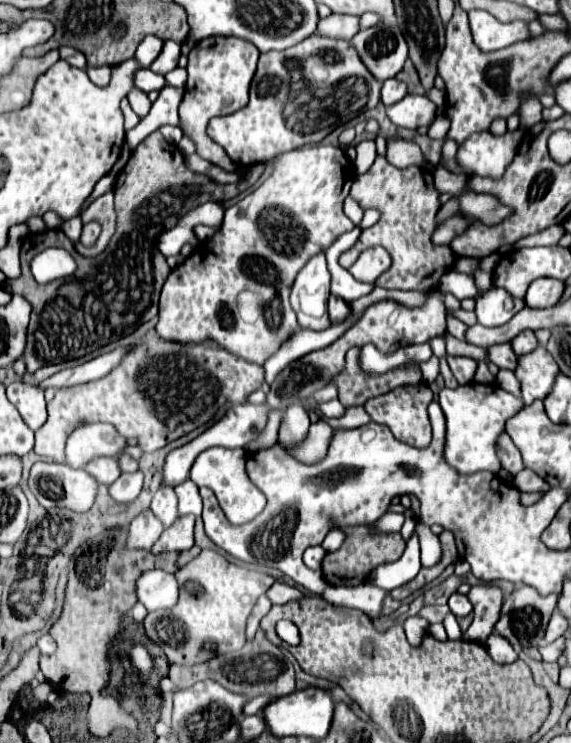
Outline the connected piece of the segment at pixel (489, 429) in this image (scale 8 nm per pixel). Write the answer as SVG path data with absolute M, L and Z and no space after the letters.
M468 383L458 385L456 389L440 391L440 407L446 415L446 461L456 467L460 473L476 473L476 471L492 471L498 473L500 463L496 455L496 439L504 431L504 423L508 417L522 409L522 399L512 397L496 383Z

